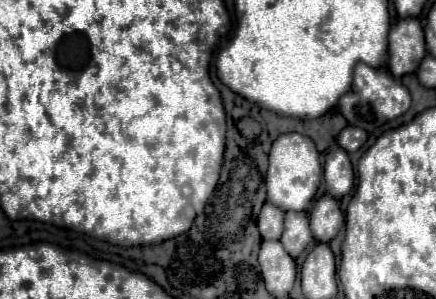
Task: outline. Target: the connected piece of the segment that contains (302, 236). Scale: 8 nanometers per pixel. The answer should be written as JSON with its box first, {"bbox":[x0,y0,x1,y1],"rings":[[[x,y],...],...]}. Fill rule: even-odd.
{"bbox":[280,212,312,256],"rings":[[[286,212],[284,220],[284,234],[280,238],[286,252],[290,256],[300,256],[306,246],[312,242],[312,232],[308,228],[308,214],[306,212]]]}

